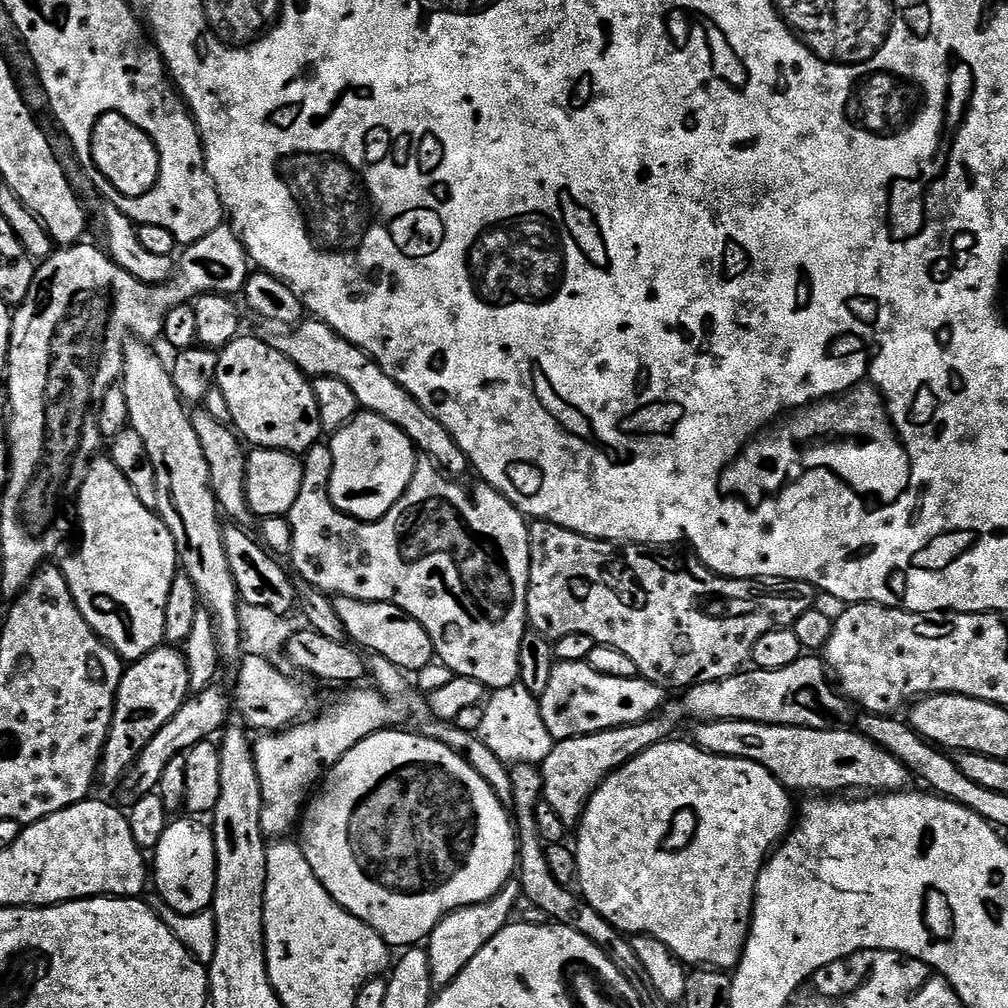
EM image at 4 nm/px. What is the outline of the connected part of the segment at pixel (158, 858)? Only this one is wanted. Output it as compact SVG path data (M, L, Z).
M188 818L192 820L178 820L171 821L166 830L162 834L162 838L159 839L158 846L156 849L153 849L152 856L154 856L154 862L152 861L152 880L155 884L155 891L157 895L165 901L170 908L174 909L176 912L180 913L182 916L193 916L193 914L198 914L200 912L207 911L211 905L213 900L213 892L214 892L214 882L216 881L216 851L214 850L214 840L211 829L204 823L204 825L200 822L196 822L194 818Z

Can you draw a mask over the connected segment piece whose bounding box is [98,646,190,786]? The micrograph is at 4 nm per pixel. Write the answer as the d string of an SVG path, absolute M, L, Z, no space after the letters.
M161 646L155 648L150 654L146 654L140 660L131 661L124 669L124 676L120 680L120 685L116 691L116 709L112 712L112 725L108 731L108 737L104 743L104 753L100 756L100 766L98 769L99 779L105 780L111 786L119 785L124 779L124 775L132 769L136 759L146 750L146 746L174 714L184 705L185 700L189 699L190 674L184 661L184 653L176 646Z

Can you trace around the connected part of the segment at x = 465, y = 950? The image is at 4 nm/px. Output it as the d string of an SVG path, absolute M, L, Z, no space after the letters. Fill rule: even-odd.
M509 882L498 895L486 903L459 908L438 922L438 926L429 934L426 941L433 989L443 990L456 981L458 974L466 970L470 958L474 958L474 954L478 954L478 950L482 950L482 946L486 946L490 938L494 938L494 934L498 934L510 923L513 919L512 907L515 906L516 899L519 901L521 896L519 887Z

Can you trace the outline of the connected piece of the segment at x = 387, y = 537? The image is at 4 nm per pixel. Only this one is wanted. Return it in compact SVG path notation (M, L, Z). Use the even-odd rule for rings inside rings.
M317 442L315 446L303 453L304 477L302 478L302 490L298 490L298 498L294 506L287 514L288 525L292 527L292 550L290 553L291 567L295 575L306 578L321 592L335 594L336 596L349 596L355 600L369 600L370 602L390 602L406 613L410 618L422 622L422 630L430 634L430 642L435 659L439 663L450 666L453 676L465 676L474 678L474 682L484 685L485 689L495 690L508 687L517 683L520 679L520 663L518 662L518 650L522 646L522 638L528 624L528 571L530 570L530 538L528 530L529 521L524 513L518 511L501 492L488 487L487 484L477 483L472 496L460 485L461 481L449 478L441 469L437 468L431 460L424 458L417 463L414 470L414 478L410 478L410 486L406 494L395 506L387 512L381 520L355 520L353 516L347 516L334 506L334 502L328 493L328 483L332 477L332 449L327 443Z

